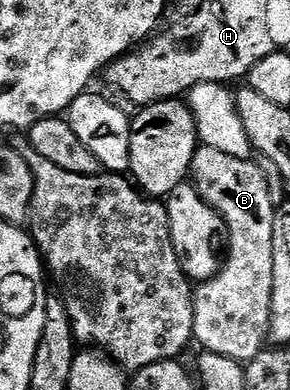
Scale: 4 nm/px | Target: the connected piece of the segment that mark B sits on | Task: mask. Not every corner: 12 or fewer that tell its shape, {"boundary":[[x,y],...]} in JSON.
{"boundary":[[199,146],[189,178],[228,246],[194,291],[202,351],[267,346],[274,207],[250,159]]}

